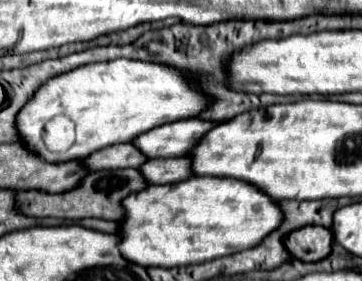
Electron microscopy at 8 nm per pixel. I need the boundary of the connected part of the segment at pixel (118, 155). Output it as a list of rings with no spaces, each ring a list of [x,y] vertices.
[[[113,144],[107,148],[101,148],[87,156],[85,166],[89,170],[115,170],[115,168],[139,168],[145,162],[145,156],[141,156],[139,150],[133,150],[133,144]]]

